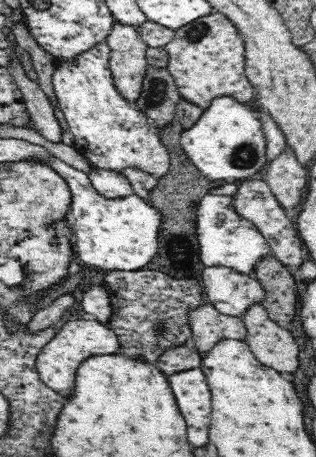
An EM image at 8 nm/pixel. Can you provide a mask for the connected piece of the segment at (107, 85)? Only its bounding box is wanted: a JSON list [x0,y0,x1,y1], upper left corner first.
[52,41,170,179]

